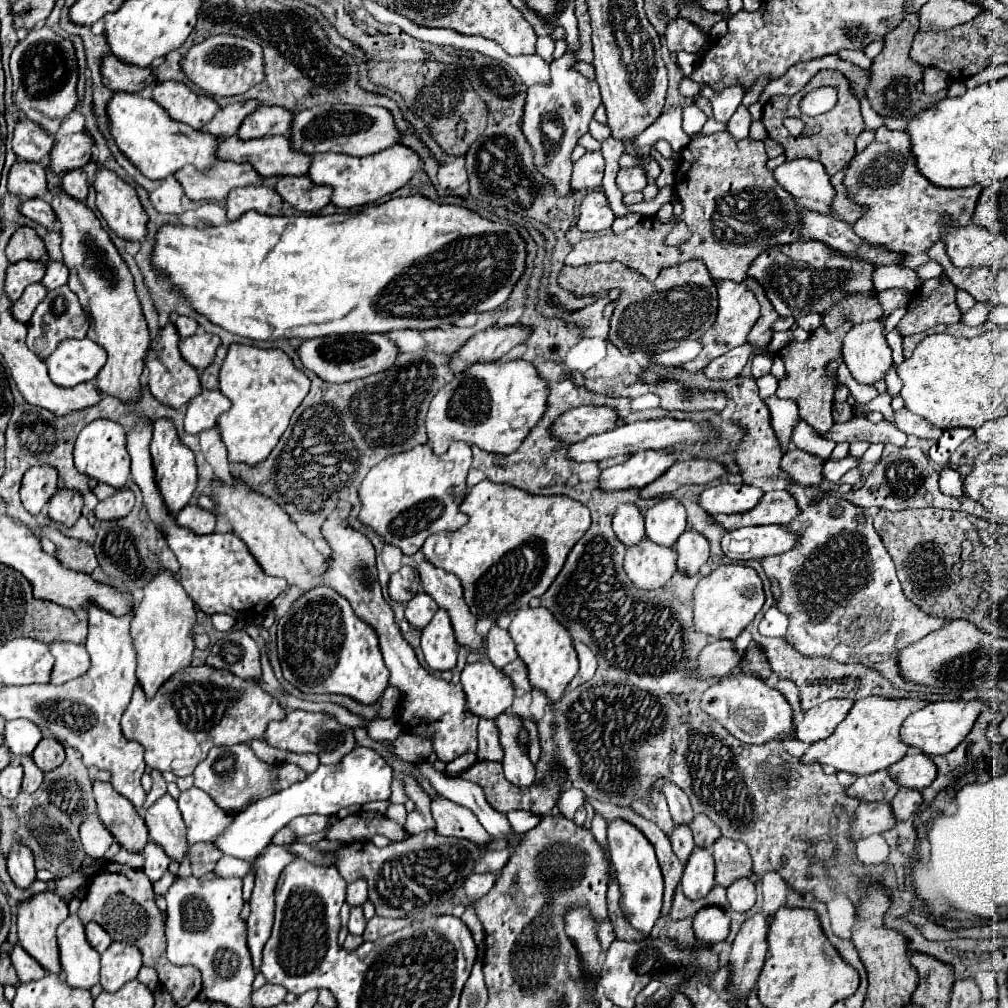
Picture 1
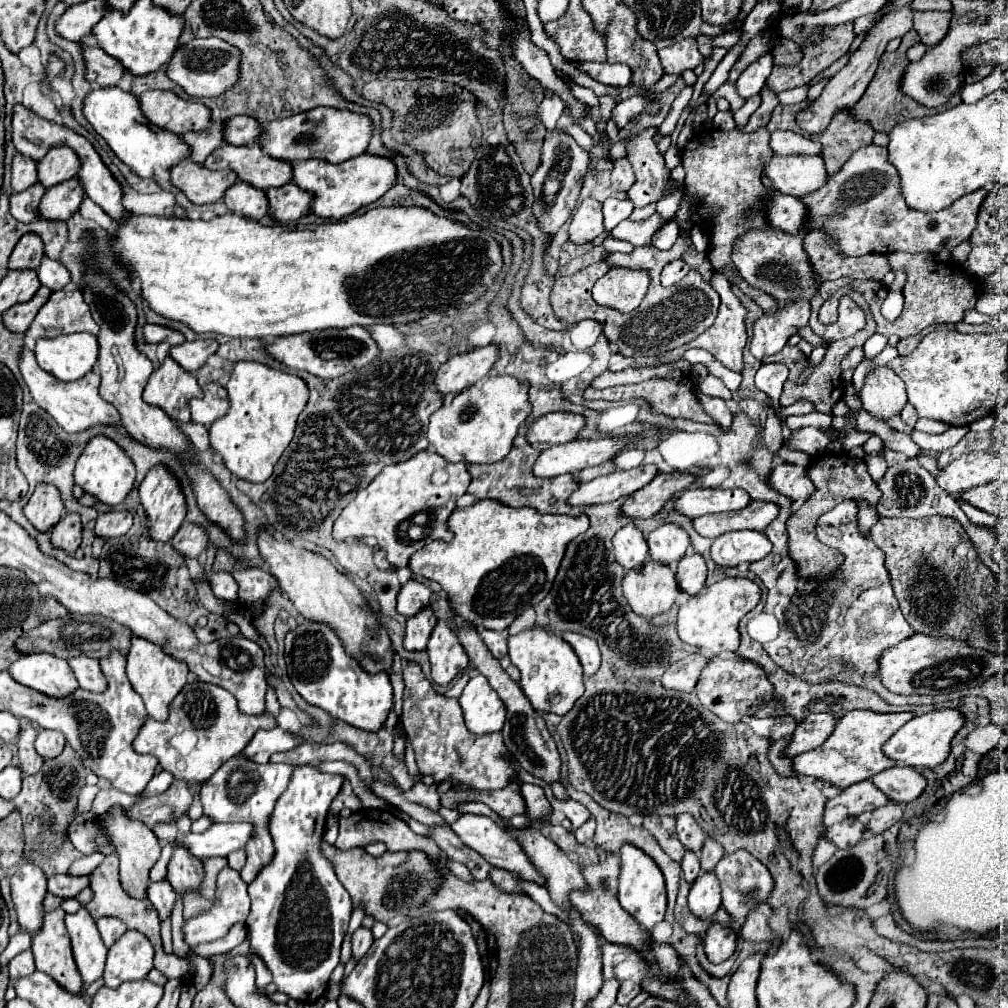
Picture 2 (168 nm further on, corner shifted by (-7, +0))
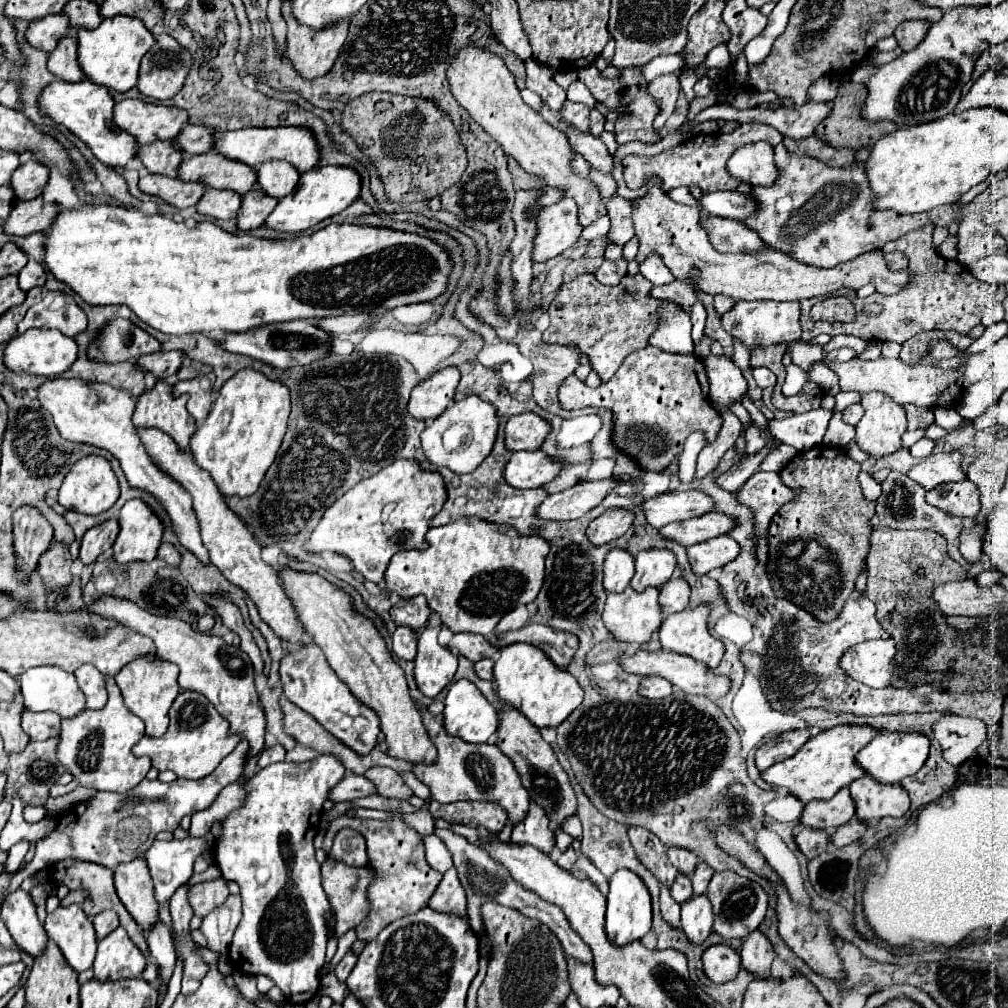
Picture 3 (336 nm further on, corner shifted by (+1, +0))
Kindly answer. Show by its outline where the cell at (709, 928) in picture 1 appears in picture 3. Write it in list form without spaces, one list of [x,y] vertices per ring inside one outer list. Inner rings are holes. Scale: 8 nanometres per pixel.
[[[714,944],[706,948],[702,954],[702,964],[704,964],[704,974],[712,982],[728,982],[740,970],[740,958],[736,950],[726,944]]]

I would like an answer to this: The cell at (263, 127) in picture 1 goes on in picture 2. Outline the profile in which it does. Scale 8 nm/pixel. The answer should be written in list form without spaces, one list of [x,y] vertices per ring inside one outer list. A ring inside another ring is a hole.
[[[234,116],[224,120],[224,142],[234,146],[246,146],[258,140],[262,124],[250,116]]]

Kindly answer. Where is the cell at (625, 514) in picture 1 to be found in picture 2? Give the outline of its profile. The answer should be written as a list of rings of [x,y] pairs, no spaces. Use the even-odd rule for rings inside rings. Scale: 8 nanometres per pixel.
[[[634,524],[620,528],[612,538],[612,544],[614,544],[614,558],[624,570],[640,568],[646,562],[648,544],[644,540],[644,534]]]

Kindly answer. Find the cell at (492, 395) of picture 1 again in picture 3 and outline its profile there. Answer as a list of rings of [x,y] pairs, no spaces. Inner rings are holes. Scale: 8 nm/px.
[[[470,394],[464,400],[452,402],[436,420],[432,420],[432,424],[426,426],[426,430],[420,434],[422,448],[434,466],[448,466],[456,474],[474,472],[492,452],[498,438],[498,426],[500,416],[496,406],[478,398],[476,394]]]

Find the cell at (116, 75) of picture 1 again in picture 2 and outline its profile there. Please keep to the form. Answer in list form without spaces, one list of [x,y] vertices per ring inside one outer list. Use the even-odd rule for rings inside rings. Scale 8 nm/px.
[[[82,44],[82,58],[86,66],[84,76],[92,86],[116,86],[116,82],[124,74],[122,66],[96,46]]]

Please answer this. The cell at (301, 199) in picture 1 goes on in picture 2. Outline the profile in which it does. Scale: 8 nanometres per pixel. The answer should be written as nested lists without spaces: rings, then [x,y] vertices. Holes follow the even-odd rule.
[[[292,182],[280,188],[268,188],[266,198],[270,202],[270,216],[278,222],[294,222],[304,216],[312,204],[308,192],[300,190]]]

